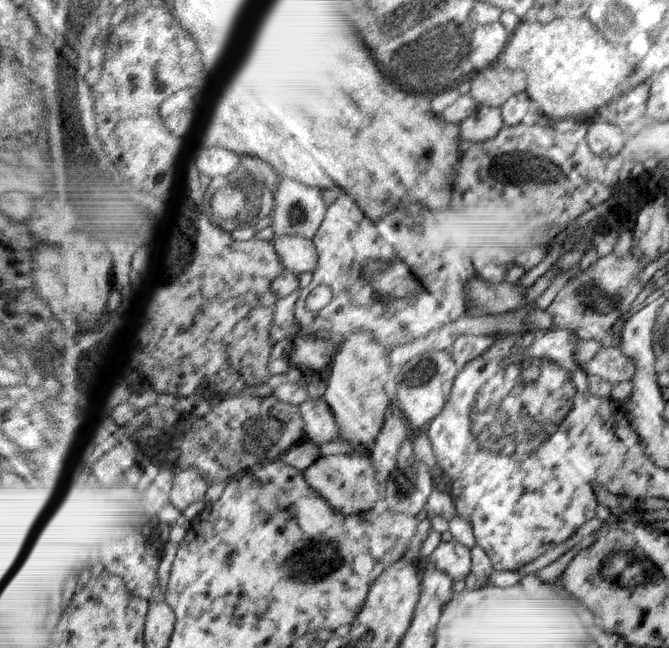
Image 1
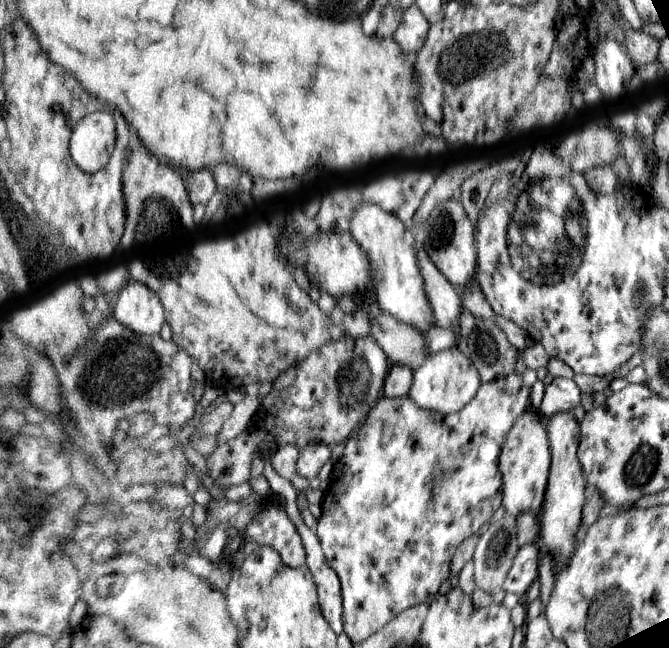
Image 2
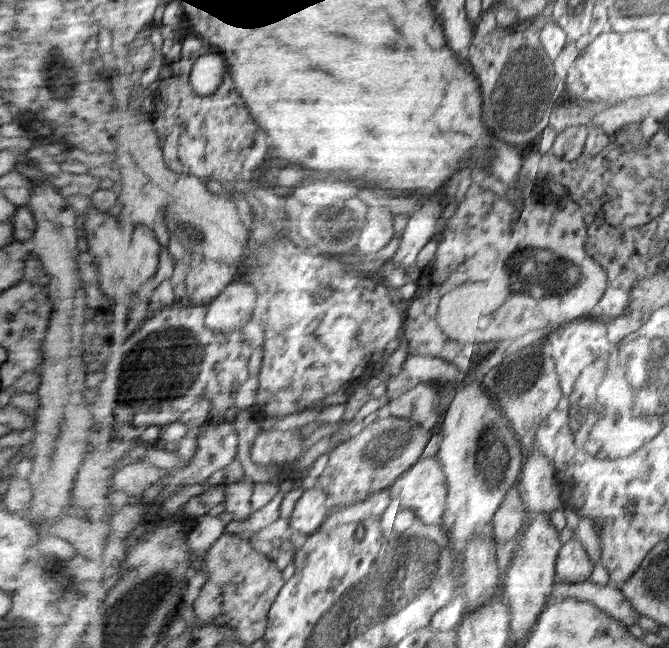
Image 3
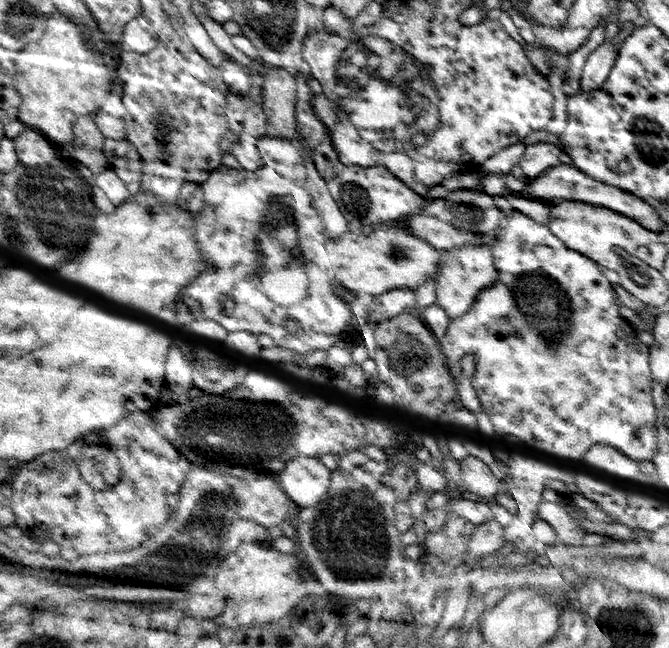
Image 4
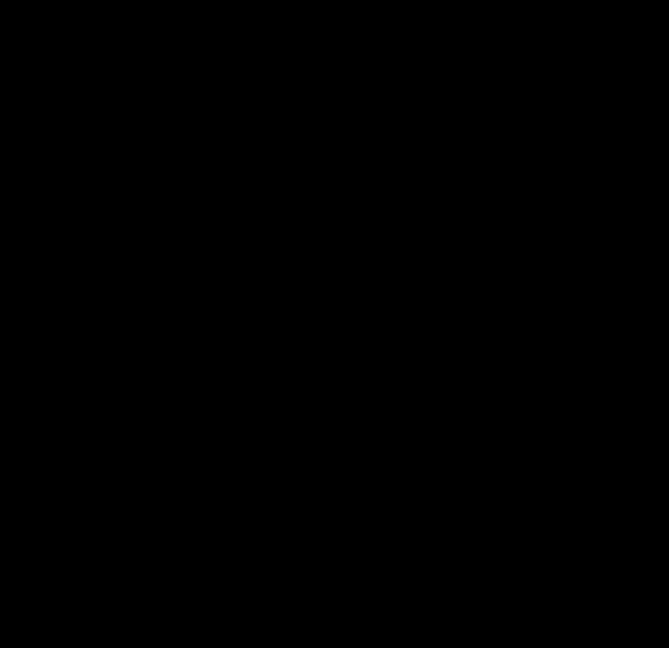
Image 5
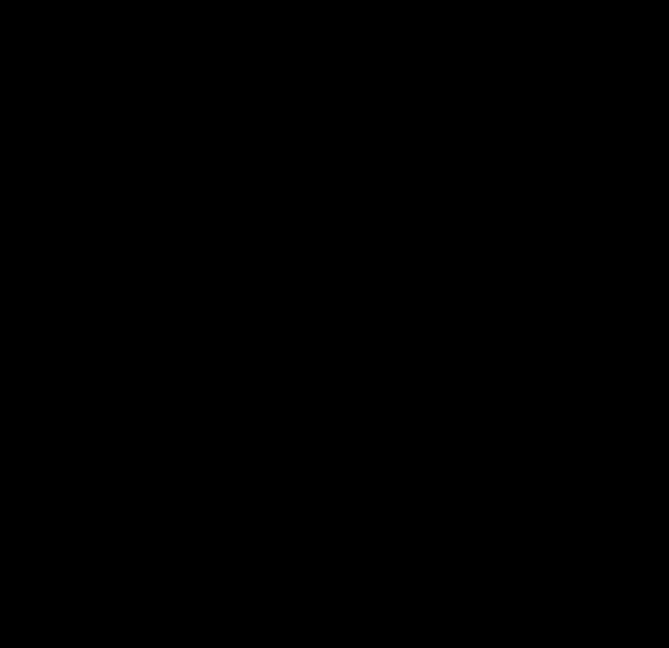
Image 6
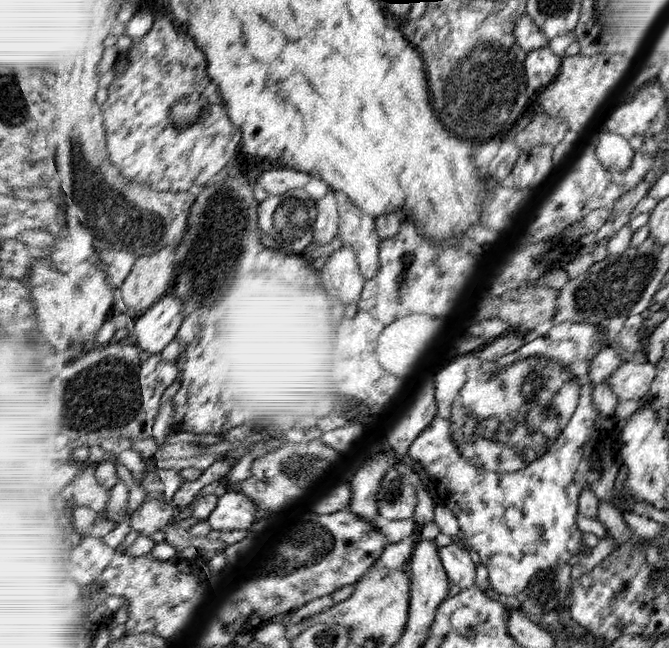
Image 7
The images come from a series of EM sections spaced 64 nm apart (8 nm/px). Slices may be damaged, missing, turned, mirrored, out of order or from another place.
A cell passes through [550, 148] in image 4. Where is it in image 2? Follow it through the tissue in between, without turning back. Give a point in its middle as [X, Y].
[563, 393]

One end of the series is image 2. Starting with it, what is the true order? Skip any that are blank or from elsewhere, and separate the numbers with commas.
2, 1, 4, 7, 3

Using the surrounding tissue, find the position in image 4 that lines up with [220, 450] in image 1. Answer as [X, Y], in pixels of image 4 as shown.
[429, 398]

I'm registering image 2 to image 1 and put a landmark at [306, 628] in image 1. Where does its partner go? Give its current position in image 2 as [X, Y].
[458, 538]

